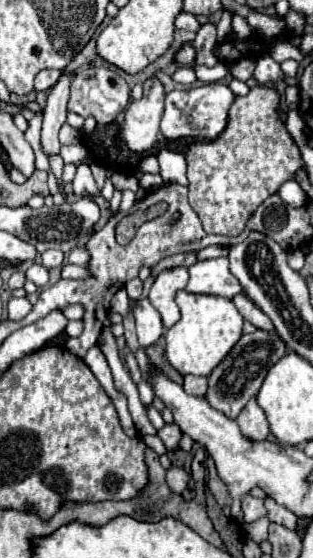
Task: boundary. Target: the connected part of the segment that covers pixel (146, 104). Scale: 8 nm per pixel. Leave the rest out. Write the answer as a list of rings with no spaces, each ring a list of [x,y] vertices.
[[[156,77],[144,81],[144,97],[132,101],[124,113],[122,137],[130,151],[150,151],[158,141],[164,113],[164,87]]]

